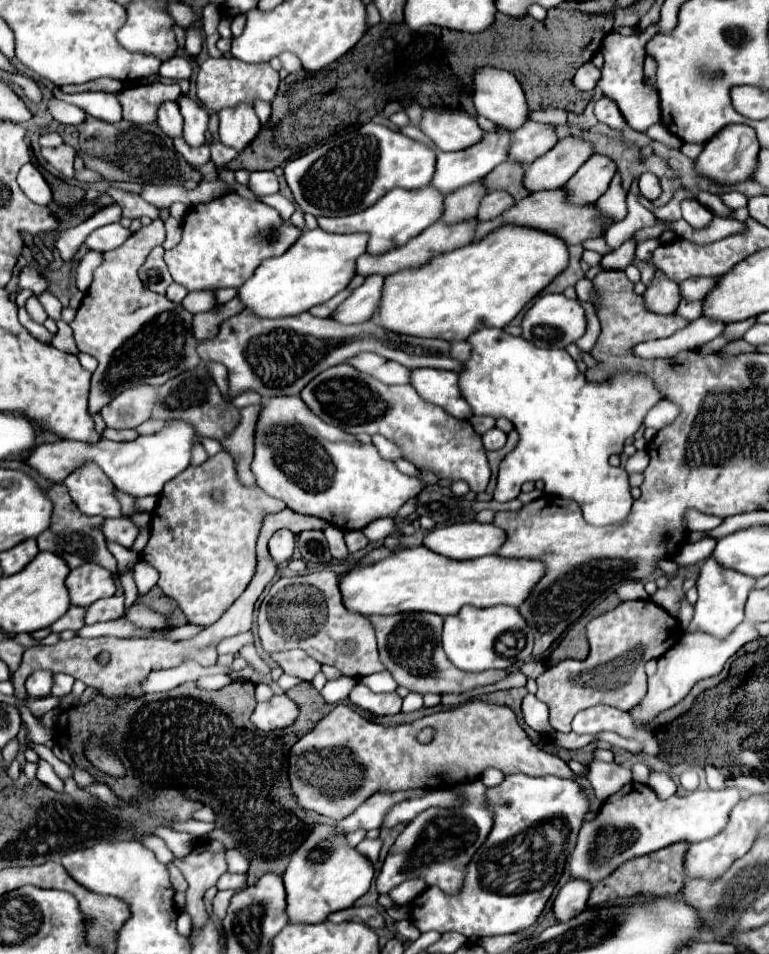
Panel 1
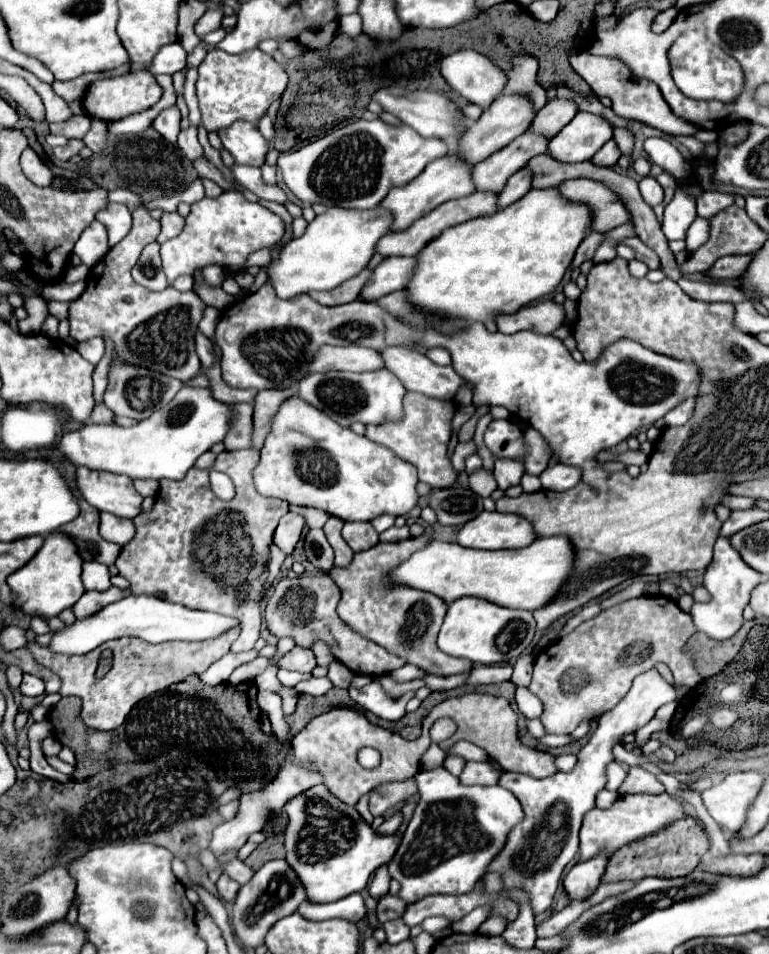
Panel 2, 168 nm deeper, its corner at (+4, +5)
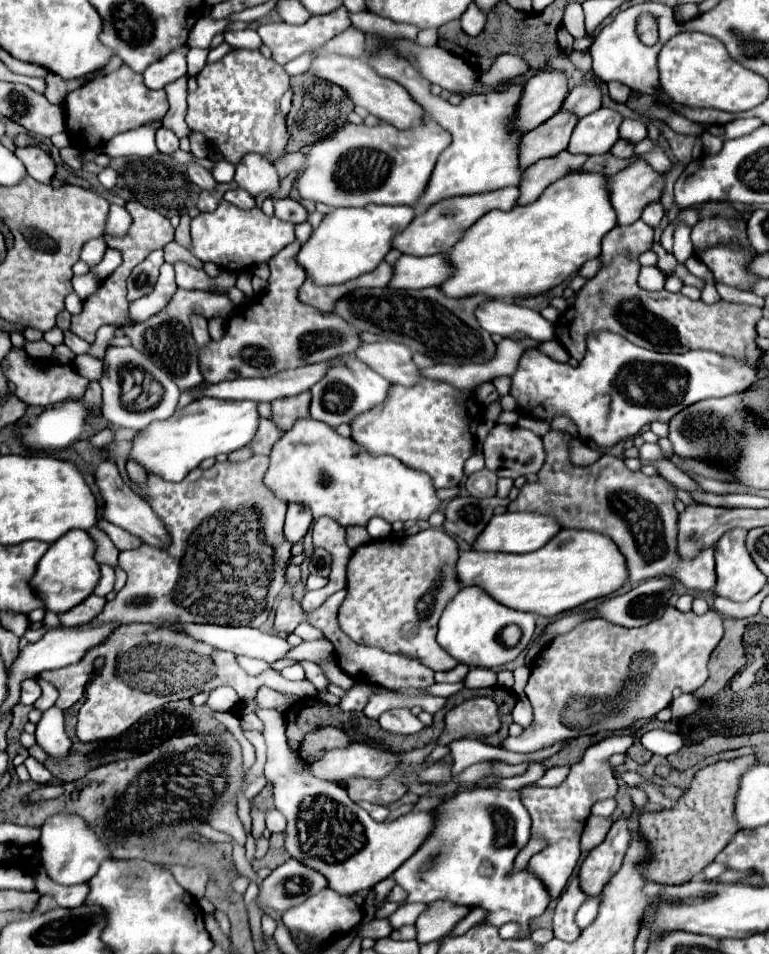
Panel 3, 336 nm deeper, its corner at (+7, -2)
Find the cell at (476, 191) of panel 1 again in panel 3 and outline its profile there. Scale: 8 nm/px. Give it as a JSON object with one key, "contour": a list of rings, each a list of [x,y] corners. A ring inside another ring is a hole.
{"contour":[[[560,110],[556,116],[524,134],[520,144],[520,166],[528,168],[536,164],[536,160],[556,156],[558,152],[566,150],[576,124],[578,118],[572,112]]]}

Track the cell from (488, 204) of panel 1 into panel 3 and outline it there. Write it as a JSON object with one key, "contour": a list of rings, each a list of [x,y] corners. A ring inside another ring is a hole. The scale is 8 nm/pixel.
{"contour":[[[562,150],[556,156],[538,160],[526,170],[524,180],[520,182],[520,200],[518,204],[530,204],[534,202],[552,182],[560,180],[562,176],[580,170],[582,164],[588,160],[584,154],[572,154],[568,150]]]}

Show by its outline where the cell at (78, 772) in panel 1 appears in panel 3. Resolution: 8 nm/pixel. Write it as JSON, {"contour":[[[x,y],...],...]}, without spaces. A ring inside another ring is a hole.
{"contour":[[[56,706],[48,708],[38,722],[36,742],[44,748],[46,754],[54,758],[64,758],[70,750],[70,738],[64,732],[64,712]]]}

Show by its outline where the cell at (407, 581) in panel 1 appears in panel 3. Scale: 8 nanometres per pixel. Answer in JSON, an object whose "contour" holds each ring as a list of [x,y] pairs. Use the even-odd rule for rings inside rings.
{"contour":[[[564,528],[544,548],[530,554],[460,552],[458,578],[462,586],[482,586],[494,600],[522,612],[556,616],[588,600],[618,592],[626,580],[626,560],[616,542],[592,530]]]}

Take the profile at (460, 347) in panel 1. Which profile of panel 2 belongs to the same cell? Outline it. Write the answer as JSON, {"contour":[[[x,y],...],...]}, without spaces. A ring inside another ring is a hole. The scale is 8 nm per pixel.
{"contour":[[[443,347],[429,349],[429,351],[427,351],[427,357],[429,357],[433,363],[437,363],[437,365],[451,365],[451,355],[449,355],[449,351],[443,349]]]}

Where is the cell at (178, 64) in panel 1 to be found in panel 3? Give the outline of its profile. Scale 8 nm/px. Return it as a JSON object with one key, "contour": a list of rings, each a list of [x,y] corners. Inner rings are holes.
{"contour":[[[180,48],[170,52],[168,56],[156,60],[144,70],[144,82],[150,90],[162,90],[166,84],[178,80],[180,76],[186,74],[186,52],[188,48]]]}

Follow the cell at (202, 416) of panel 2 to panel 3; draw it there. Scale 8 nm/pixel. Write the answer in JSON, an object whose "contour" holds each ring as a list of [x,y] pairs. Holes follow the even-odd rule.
{"contour":[[[200,398],[182,410],[176,410],[164,422],[154,422],[140,432],[134,440],[134,448],[128,458],[142,464],[148,472],[154,472],[170,482],[180,482],[190,470],[194,470],[204,458],[230,454],[250,444],[258,428],[258,402],[252,400],[216,400]]]}

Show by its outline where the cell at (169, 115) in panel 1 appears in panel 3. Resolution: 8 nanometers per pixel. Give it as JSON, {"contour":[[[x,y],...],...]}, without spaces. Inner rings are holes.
{"contour":[[[158,128],[156,130],[156,146],[158,146],[158,150],[162,154],[176,152],[178,150],[178,144],[180,144],[180,140],[178,140],[178,136],[174,132],[170,132],[166,128]]]}

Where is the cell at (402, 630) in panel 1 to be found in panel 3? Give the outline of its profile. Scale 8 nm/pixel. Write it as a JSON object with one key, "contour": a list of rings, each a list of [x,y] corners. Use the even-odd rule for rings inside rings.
{"contour":[[[436,528],[356,548],[348,562],[348,594],[338,612],[340,628],[358,644],[400,652],[436,672],[452,670],[458,660],[440,648],[436,632],[446,602],[462,588],[456,580],[456,556],[456,540]]]}

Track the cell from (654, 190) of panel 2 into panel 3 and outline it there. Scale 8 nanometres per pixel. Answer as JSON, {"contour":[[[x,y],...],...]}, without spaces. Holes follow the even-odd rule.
{"contour":[[[660,202],[646,206],[644,212],[642,212],[642,220],[644,220],[648,226],[652,226],[652,228],[658,228],[662,216],[664,216],[664,210],[662,210],[662,204],[660,204]]]}

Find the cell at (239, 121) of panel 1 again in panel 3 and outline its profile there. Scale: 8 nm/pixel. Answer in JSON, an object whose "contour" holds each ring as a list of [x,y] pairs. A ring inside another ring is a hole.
{"contour":[[[260,154],[244,156],[244,160],[236,166],[234,182],[238,184],[238,188],[250,192],[254,198],[260,194],[274,198],[280,188],[280,176],[276,168]]]}

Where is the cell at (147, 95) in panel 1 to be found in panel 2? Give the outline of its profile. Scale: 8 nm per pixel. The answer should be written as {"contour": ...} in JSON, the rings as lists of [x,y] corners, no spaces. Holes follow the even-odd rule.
{"contour":[[[135,71],[135,73],[121,75],[121,77],[95,81],[87,89],[87,95],[83,97],[83,105],[91,117],[97,117],[103,121],[117,121],[127,115],[141,113],[141,111],[153,107],[161,99],[161,95],[163,95],[163,89],[157,85],[157,81],[153,79],[153,75],[149,71]]]}

